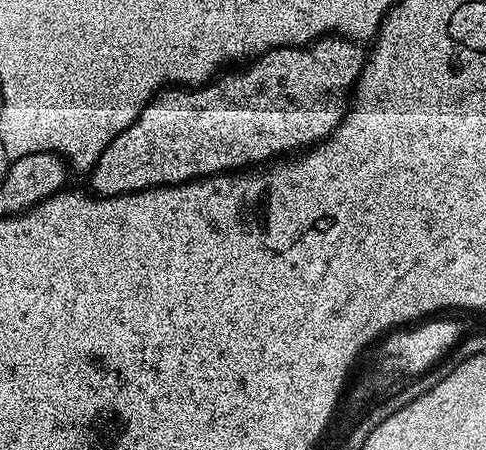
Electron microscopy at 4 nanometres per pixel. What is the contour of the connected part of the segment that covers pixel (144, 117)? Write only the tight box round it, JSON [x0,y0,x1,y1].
[88,34,367,195]

